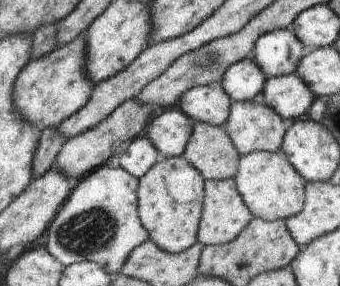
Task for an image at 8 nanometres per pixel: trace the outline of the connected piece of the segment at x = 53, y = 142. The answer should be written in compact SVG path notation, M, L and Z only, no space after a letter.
M45 128L41 131L39 146L36 147L35 162L32 163L34 177L42 176L53 168L58 152L67 141L66 136L60 134L58 128Z

